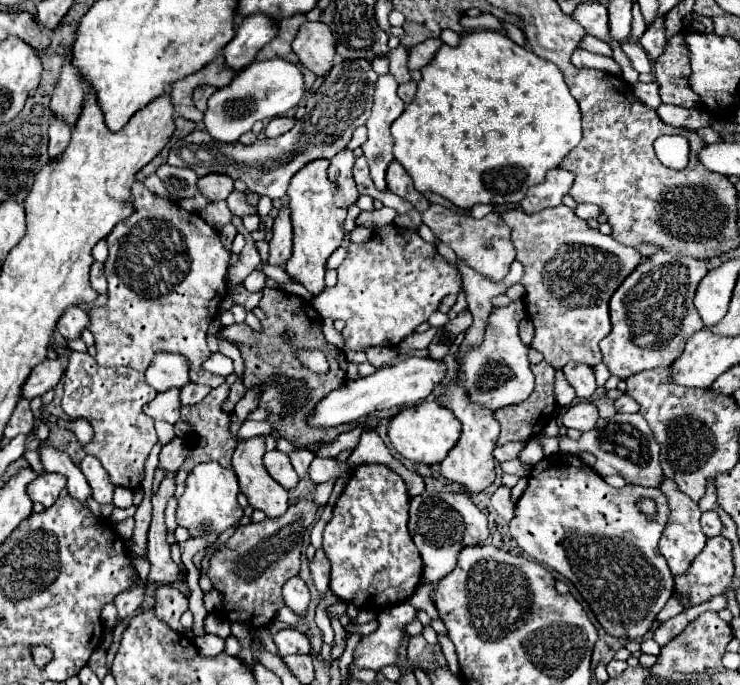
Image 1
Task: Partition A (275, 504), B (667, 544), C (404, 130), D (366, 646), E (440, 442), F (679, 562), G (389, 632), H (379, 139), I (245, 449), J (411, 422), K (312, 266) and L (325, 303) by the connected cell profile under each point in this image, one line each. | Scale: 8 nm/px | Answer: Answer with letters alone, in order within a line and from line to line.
A I
B F
C
D G
E J
H
K
L

